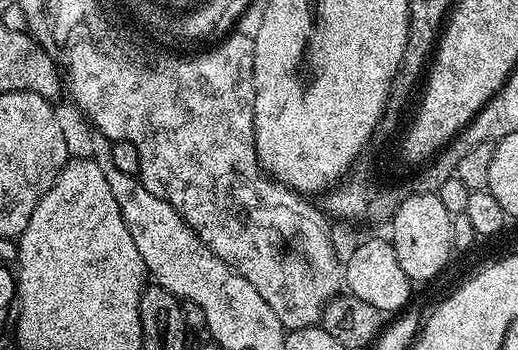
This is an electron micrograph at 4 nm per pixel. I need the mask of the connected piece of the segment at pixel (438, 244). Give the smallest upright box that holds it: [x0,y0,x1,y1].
[391,195,454,284]

